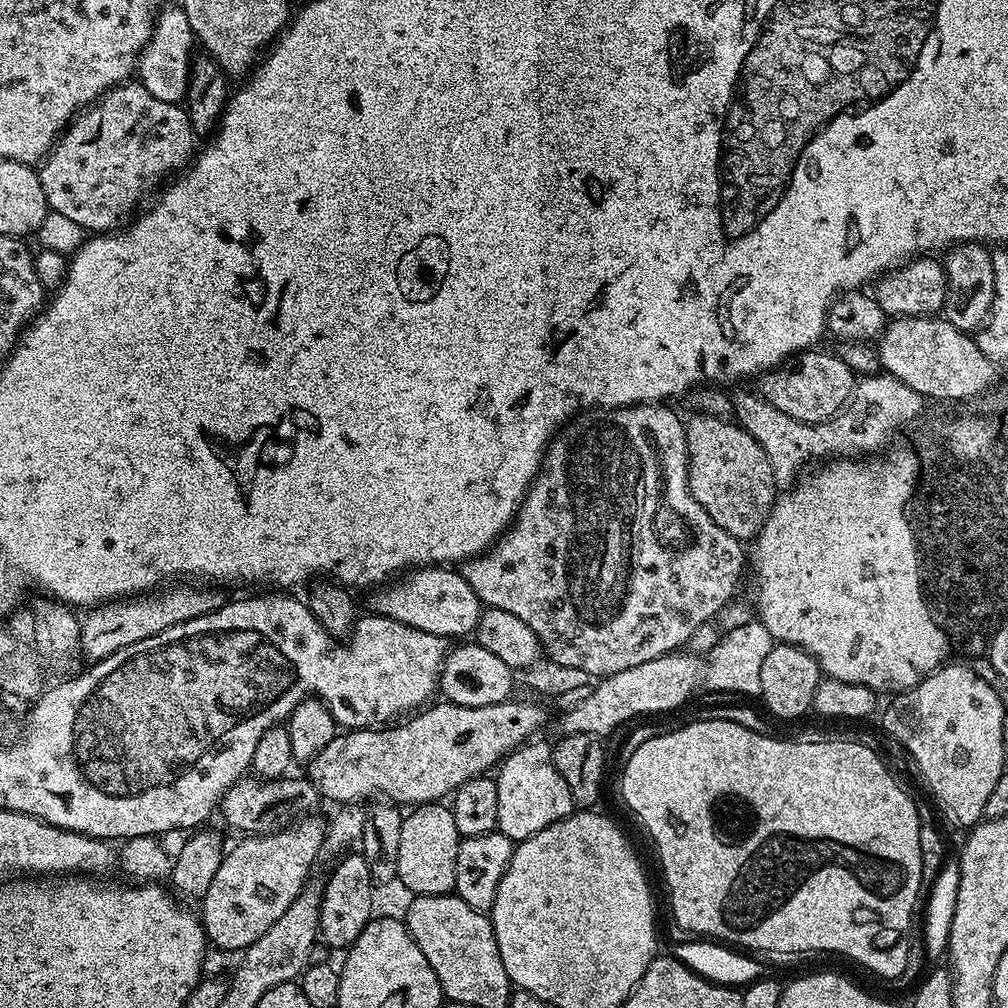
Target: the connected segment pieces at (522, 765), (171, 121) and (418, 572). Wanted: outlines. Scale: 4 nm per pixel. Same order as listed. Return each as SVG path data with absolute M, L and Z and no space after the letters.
M532 740L508 753L498 765L494 779L498 786L498 822L497 829L506 838L519 842L546 830L554 822L571 816L574 801L570 786L566 786L558 766L554 766L552 744L544 740Z
M139 82L118 84L109 88L95 104L83 109L52 145L38 168L42 194L51 211L78 222L78 226L89 233L111 232L119 229L137 211L136 203L163 178L164 172L183 169L193 159L196 143L198 137L192 131L188 113L180 104L154 98L154 94Z
M448 566L413 568L377 587L372 594L371 611L375 615L394 618L406 626L414 626L414 630L426 630L426 634L468 638L475 633L480 621L482 605L478 594L474 594L470 582L466 582L459 571Z

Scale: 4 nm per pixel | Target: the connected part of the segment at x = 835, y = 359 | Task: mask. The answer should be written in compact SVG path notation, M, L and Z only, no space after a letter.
M805 350L795 357L791 362L785 362L775 370L769 370L755 381L755 391L759 397L764 399L775 409L782 410L791 418L802 423L822 423L826 422L832 416L837 416L852 398L854 387L854 373L850 366L846 366L846 362L842 362L842 358L836 355L835 351L816 352L820 350Z

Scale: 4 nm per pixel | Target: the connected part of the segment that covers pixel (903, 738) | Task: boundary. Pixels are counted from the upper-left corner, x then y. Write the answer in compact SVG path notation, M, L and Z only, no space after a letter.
M952 663L937 668L913 688L895 693L891 697L892 705L884 712L884 728L912 755L921 778L928 783L933 798L944 807L945 814L968 830L985 819L986 801L1006 770L1004 700L974 669Z

